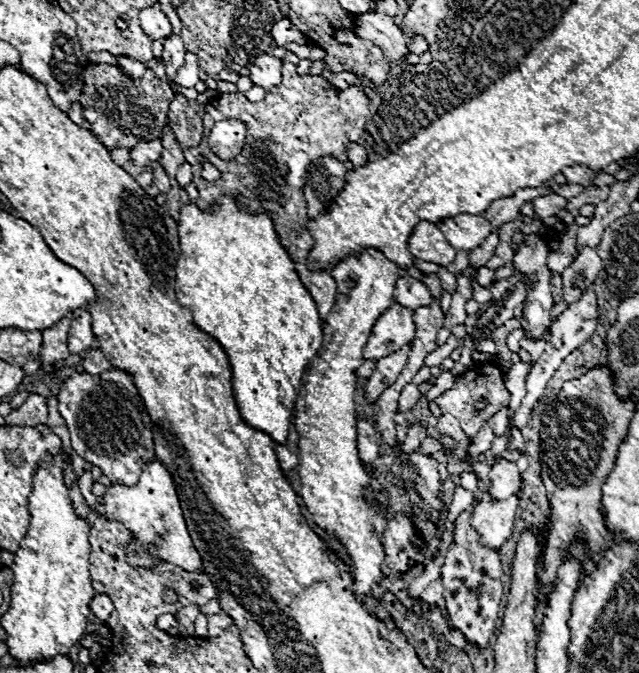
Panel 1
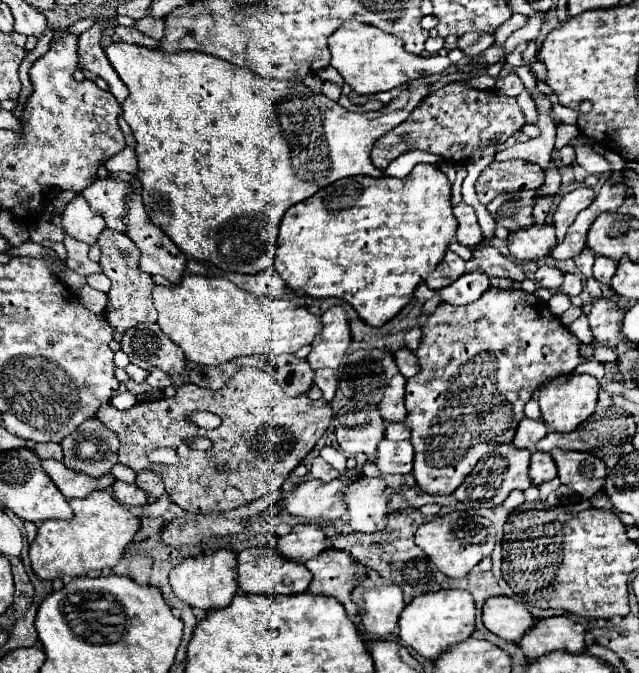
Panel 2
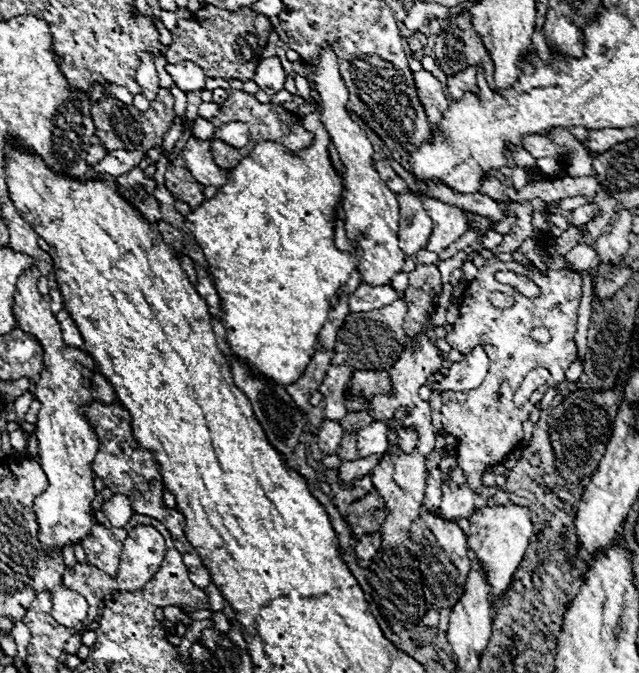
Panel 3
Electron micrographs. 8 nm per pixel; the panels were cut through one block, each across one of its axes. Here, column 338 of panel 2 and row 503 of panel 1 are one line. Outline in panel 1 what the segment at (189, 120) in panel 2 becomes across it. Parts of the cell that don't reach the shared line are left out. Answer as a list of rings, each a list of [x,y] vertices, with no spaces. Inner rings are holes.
[[[156,458],[144,466],[136,486],[108,486],[108,492],[104,494],[104,508],[106,516],[114,516],[134,534],[132,544],[126,548],[128,564],[152,566],[158,560],[170,560],[186,572],[196,572],[202,568],[202,558],[188,534],[172,476]]]

